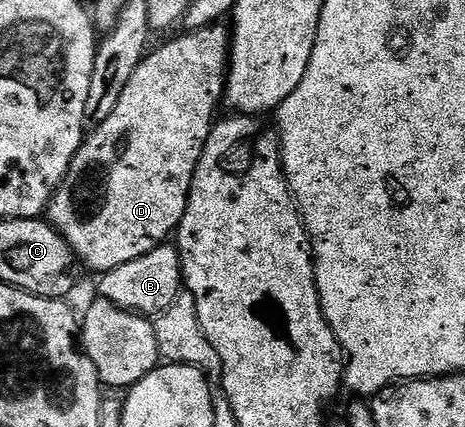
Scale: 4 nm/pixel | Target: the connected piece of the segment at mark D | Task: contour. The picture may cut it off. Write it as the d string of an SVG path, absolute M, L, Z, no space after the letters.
M216 24L214 26L206 26L200 30L183 32L180 38L175 38L172 42L165 43L160 50L152 49L144 57L143 63L133 72L133 76L129 76L129 84L125 84L125 92L121 92L121 100L117 100L117 108L113 108L109 120L105 120L105 124L94 127L84 137L83 146L77 152L77 156L69 168L67 179L64 180L62 186L59 187L58 192L52 198L49 207L49 221L51 225L67 241L76 259L82 265L84 262L89 269L96 270L96 275L102 276L109 270L121 268L121 264L129 264L133 260L137 260L141 256L153 252L153 248L164 245L170 239L167 237L170 234L172 237L178 231L181 220L185 216L185 208L191 195L193 176L195 175L197 164L201 160L201 152L209 140L212 126L217 121L215 109L218 108L219 102L221 106L225 98L227 64L231 53L231 36L228 27L225 27L226 25Z

